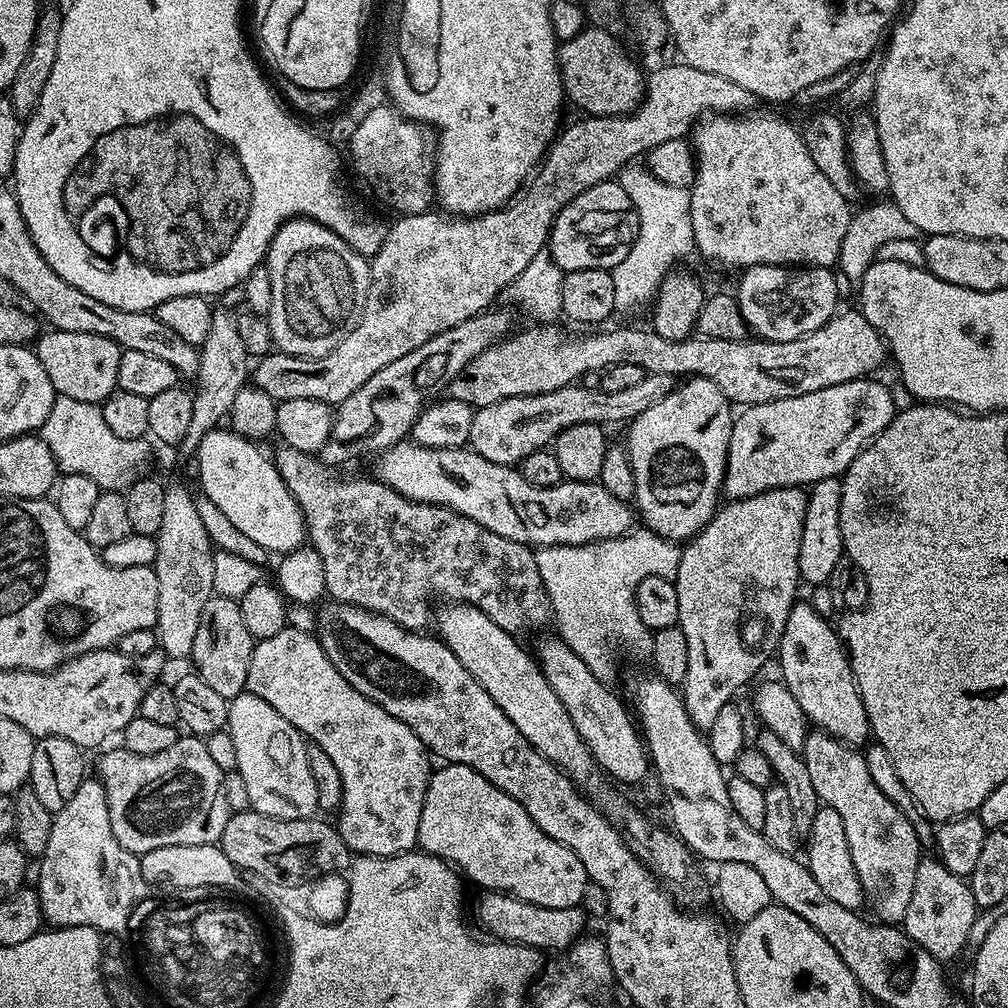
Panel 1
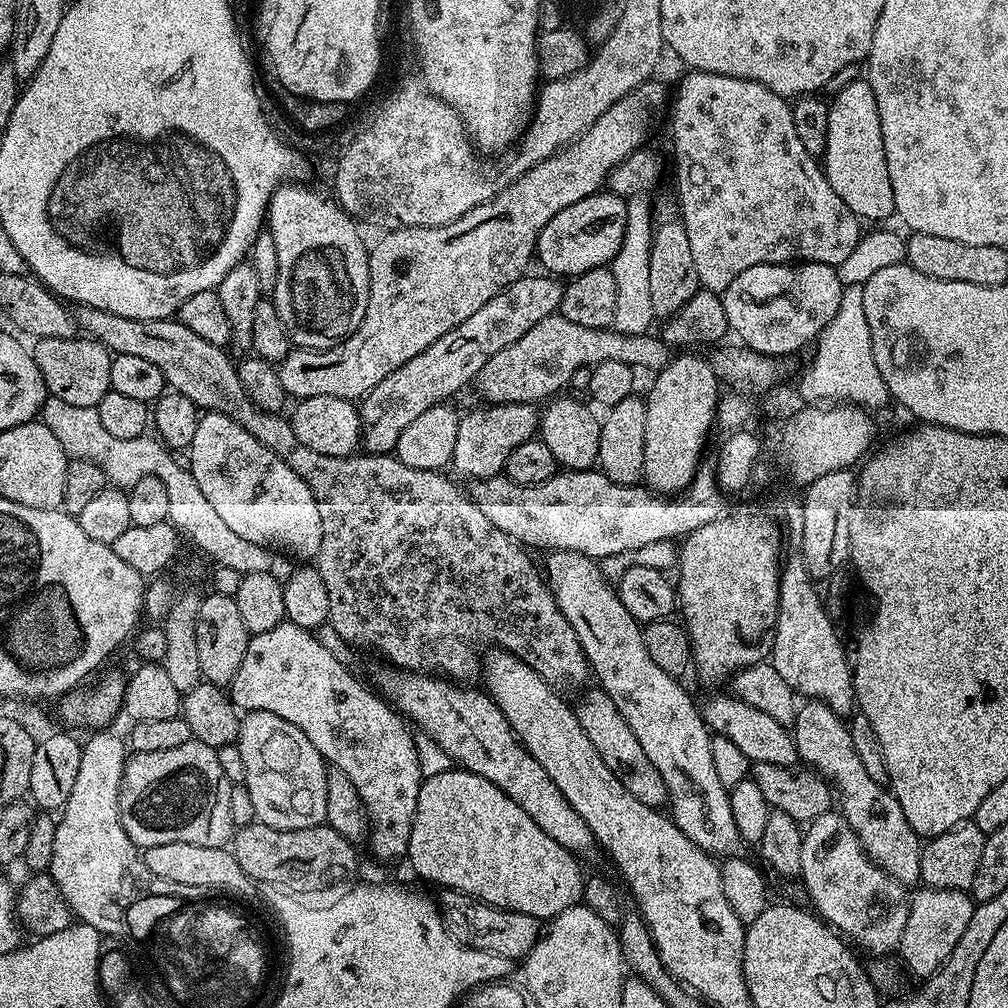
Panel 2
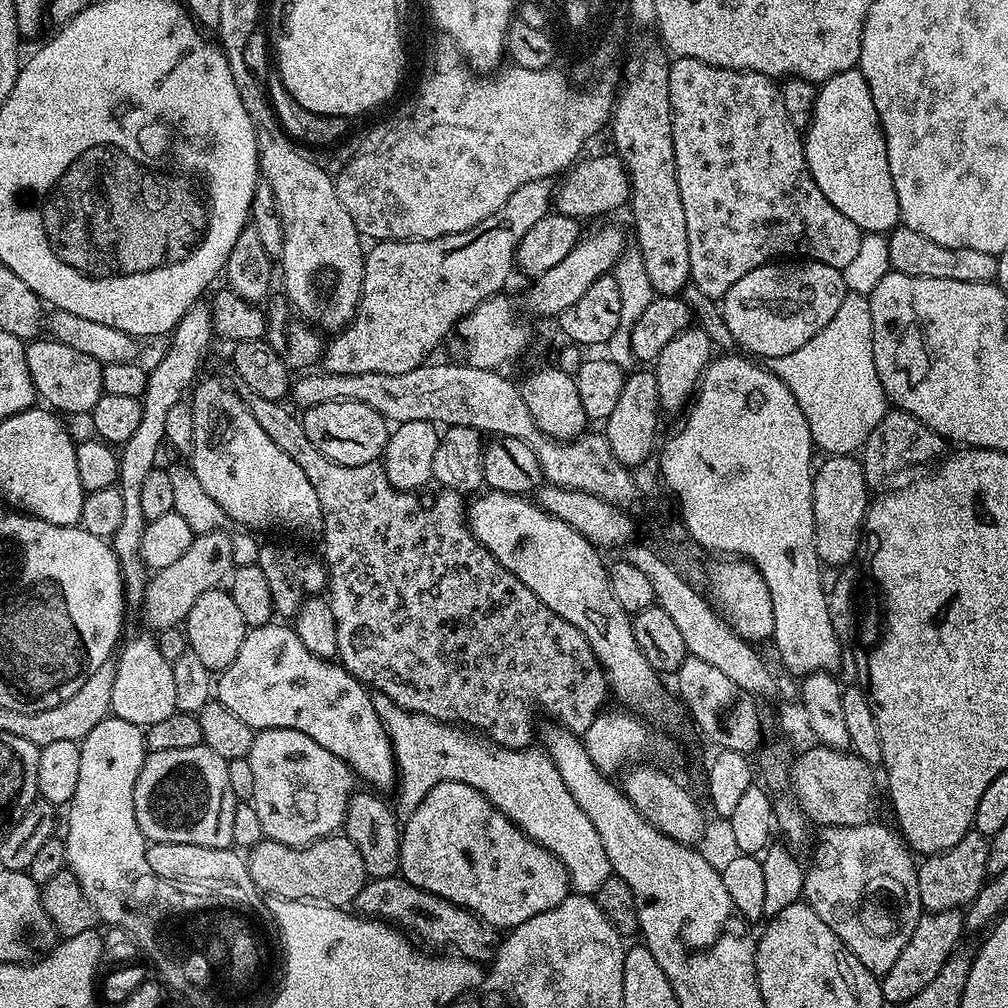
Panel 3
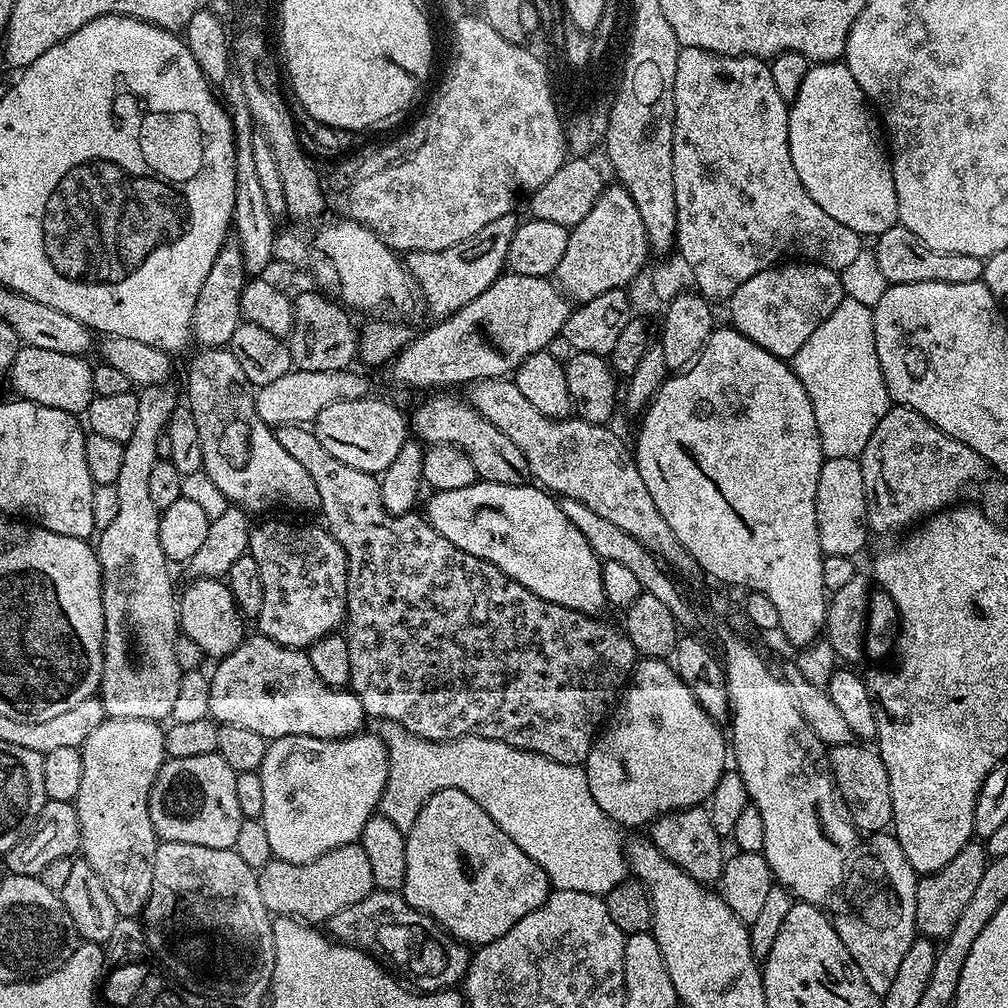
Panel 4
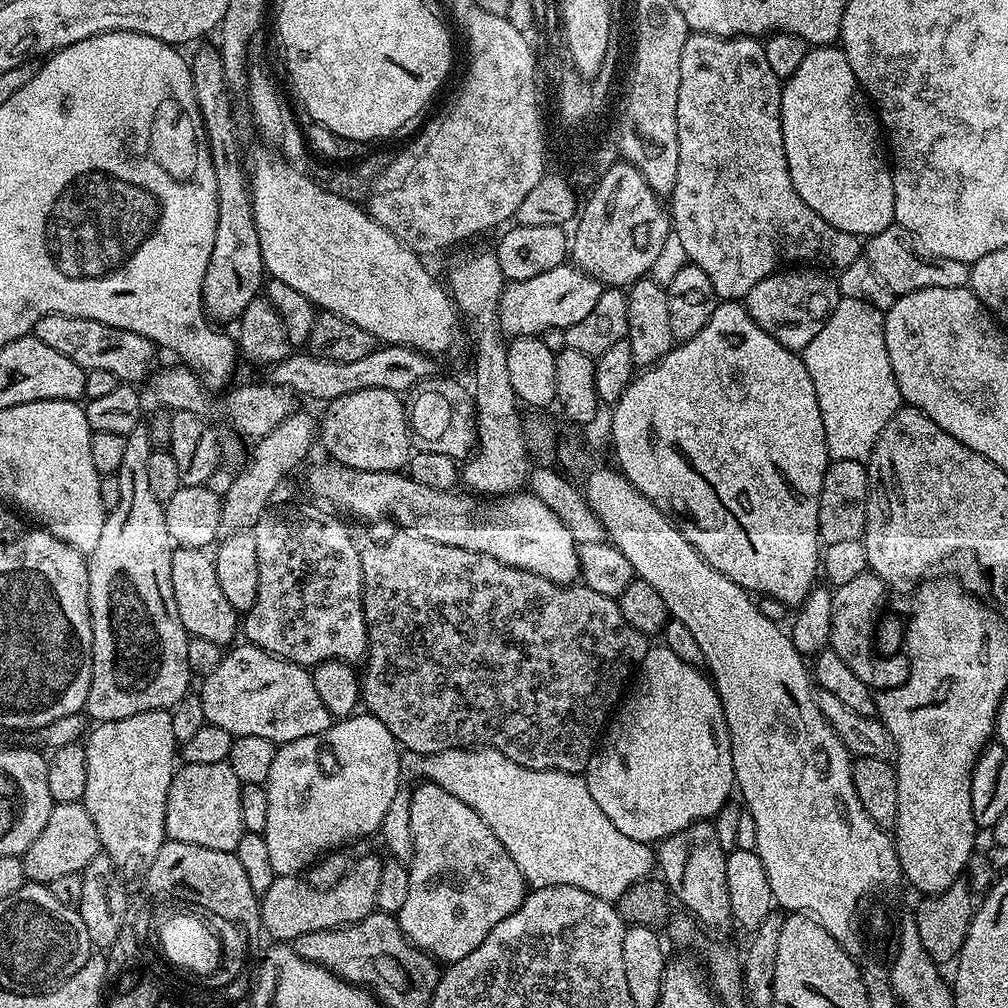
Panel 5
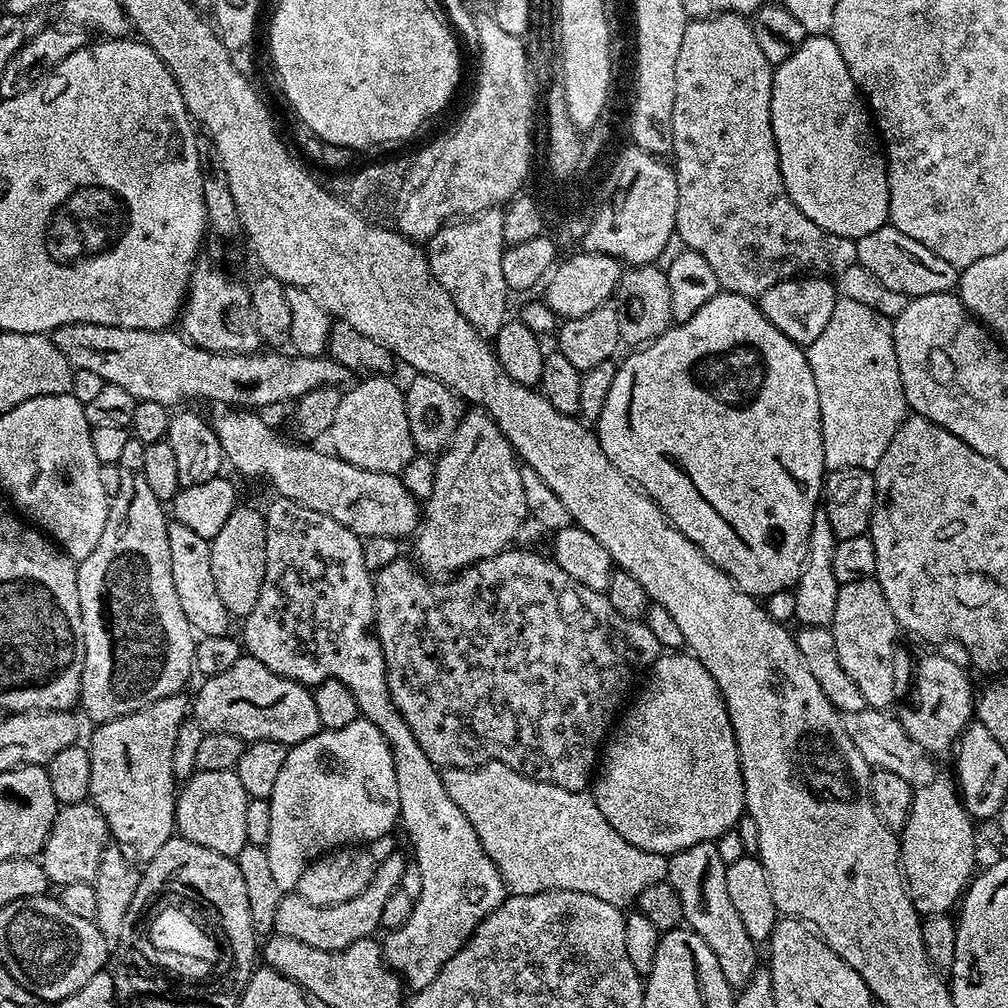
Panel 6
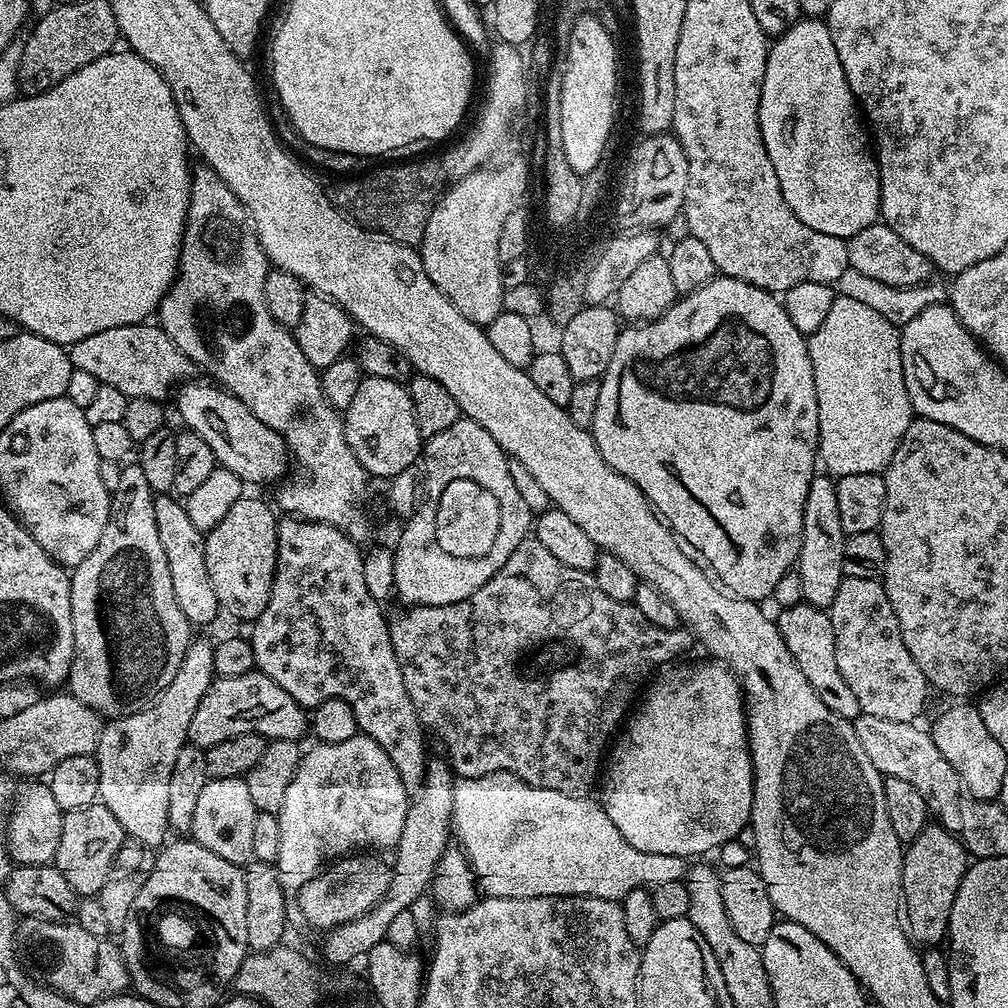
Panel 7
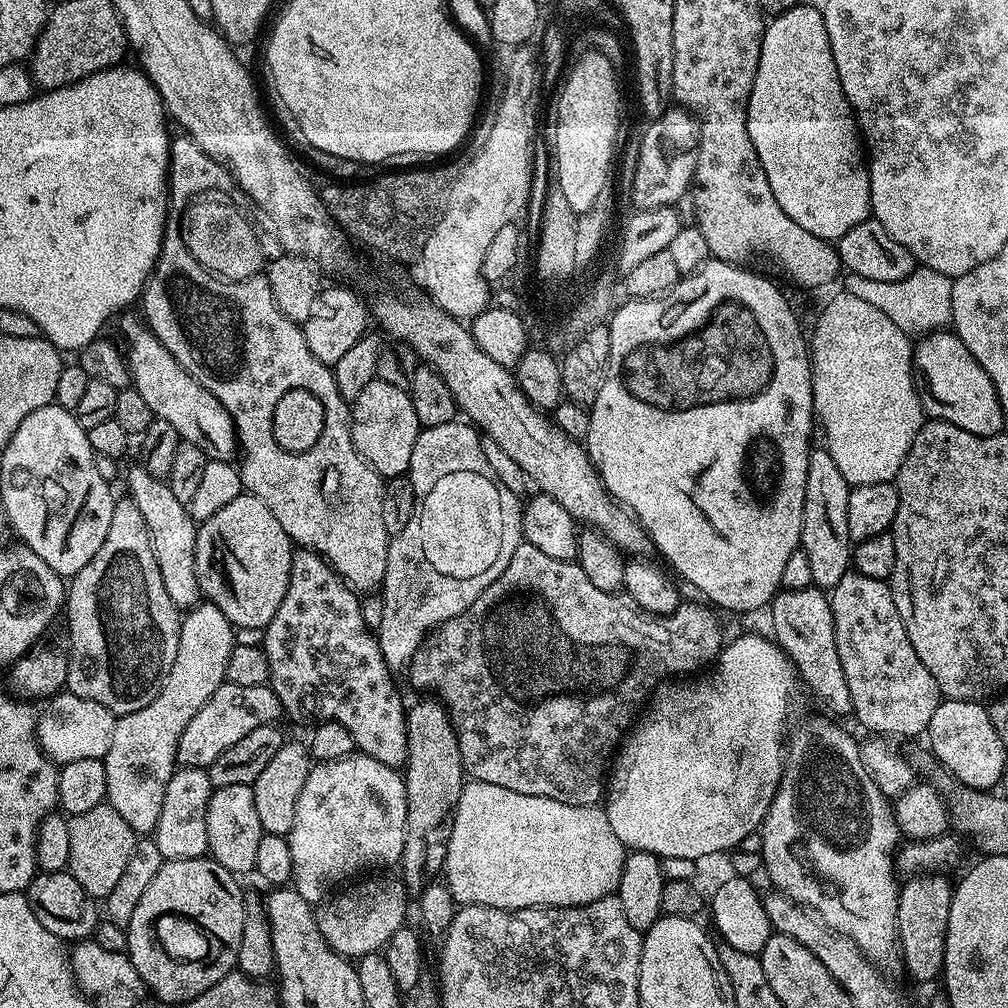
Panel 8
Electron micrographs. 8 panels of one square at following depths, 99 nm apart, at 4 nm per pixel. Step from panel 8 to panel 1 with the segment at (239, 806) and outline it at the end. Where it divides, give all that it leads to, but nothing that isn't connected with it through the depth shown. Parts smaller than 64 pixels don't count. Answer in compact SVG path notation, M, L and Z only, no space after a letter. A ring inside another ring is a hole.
M191 734L181 735L174 742L174 746L170 746L167 750L161 750L159 754L146 754L139 756L133 752L127 752L122 746L116 746L113 752L108 752L100 760L100 773L98 779L106 790L106 802L110 810L110 826L114 830L114 838L118 838L118 842L122 842L122 846L126 850L143 854L150 850L158 850L158 846L202 846L203 844L215 844L220 839L222 830L226 826L230 815L226 806L226 790L224 789L224 772L218 768L217 763L210 758L205 741L199 736Z

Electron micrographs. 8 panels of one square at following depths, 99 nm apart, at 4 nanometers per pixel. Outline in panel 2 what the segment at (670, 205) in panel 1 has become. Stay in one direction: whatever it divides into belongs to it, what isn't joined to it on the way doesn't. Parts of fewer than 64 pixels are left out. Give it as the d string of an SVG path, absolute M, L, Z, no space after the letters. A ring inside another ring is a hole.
M643 195L631 197L627 201L628 221L624 231L624 246L618 250L614 261L614 271L618 282L618 302L616 303L615 331L631 336L642 336L649 331L654 321L650 302L650 246L654 227L654 208L647 204Z

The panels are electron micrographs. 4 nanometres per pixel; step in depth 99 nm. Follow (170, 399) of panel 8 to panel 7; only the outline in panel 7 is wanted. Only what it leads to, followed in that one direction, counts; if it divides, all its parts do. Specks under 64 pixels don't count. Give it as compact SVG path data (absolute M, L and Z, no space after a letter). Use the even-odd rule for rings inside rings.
M212 382L192 383L181 383L175 393L176 412L184 423L181 425L203 438L206 446L214 450L217 465L230 470L245 485L264 484L267 480L279 481L285 475L283 472L288 464L290 468L290 453L284 439L270 430L266 422L258 422L258 418L254 418L252 411L237 396L232 396Z

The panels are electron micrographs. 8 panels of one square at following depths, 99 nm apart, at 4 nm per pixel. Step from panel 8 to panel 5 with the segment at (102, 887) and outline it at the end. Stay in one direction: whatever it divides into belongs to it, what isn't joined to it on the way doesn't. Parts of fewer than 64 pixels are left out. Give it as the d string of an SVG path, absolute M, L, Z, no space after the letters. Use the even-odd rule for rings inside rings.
M53 803L50 818L46 818L46 826L42 826L42 834L38 834L34 842L30 842L23 854L24 874L31 883L47 886L54 882L54 878L83 872L90 858L101 851L98 826L94 826L94 818L90 818L83 803Z

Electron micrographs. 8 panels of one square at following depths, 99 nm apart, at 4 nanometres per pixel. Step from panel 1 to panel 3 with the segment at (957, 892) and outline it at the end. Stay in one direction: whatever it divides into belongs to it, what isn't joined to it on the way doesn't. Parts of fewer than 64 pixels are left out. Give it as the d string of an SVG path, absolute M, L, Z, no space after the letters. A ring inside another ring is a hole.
M957 909L921 915L910 942L903 948L894 966L881 977L885 1003L898 1006L924 990L938 976L938 971L957 949L961 934L964 934L963 915Z

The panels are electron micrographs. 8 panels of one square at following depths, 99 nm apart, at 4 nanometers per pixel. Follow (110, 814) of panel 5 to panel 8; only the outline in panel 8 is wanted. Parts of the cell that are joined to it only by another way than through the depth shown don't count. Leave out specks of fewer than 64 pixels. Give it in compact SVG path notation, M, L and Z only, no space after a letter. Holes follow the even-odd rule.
M200 602L189 607L180 621L178 654L174 658L174 666L170 666L170 674L164 680L160 695L154 698L154 702L150 702L150 706L142 706L142 710L134 710L116 721L110 750L103 758L108 791L106 800L138 834L155 833L158 814L162 814L162 798L166 798L166 786L178 767L178 738L182 738L182 730L186 730L190 718L194 718L194 714L206 706L210 694L214 694L214 690L225 683L226 666L234 647L233 633L234 625L226 618L226 614L222 614L222 610L218 610L218 606Z

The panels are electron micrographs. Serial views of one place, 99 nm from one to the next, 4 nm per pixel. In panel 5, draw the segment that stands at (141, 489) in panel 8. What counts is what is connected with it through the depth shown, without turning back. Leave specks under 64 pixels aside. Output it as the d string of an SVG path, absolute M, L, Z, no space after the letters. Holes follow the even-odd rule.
M173 547L172 585L174 586L174 606L178 606L182 626L188 630L189 637L206 638L215 644L228 646L237 639L235 636L238 636L238 613L234 610L234 606L230 606L226 602L226 594L222 594L222 590L218 586L218 574L214 570L213 557L204 555L208 554L202 548Z

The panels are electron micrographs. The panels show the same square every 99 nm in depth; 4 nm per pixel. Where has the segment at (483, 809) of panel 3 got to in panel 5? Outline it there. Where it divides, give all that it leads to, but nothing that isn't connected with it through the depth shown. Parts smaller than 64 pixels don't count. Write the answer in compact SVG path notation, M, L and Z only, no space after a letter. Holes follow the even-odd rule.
M420 782L415 787L410 792L410 894L398 919L414 947L449 965L466 958L502 918L510 918L530 888L506 846L473 808L437 784Z

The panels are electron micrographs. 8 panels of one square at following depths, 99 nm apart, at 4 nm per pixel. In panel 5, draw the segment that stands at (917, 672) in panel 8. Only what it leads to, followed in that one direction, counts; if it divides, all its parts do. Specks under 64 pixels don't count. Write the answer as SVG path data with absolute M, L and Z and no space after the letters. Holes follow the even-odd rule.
M867 570L858 574L856 578L851 579L849 583L836 586L832 592L832 625L830 626L831 651L836 652L838 658L842 658L842 662L846 662L846 666L850 666L850 670L854 670L854 675L862 678L862 682L866 682L866 686L873 690L897 688L908 680L907 655L879 656L879 654L876 653L876 644L872 641L876 636L876 623L880 620L880 607L884 604L884 591L886 591L884 580L878 578L878 574Z

